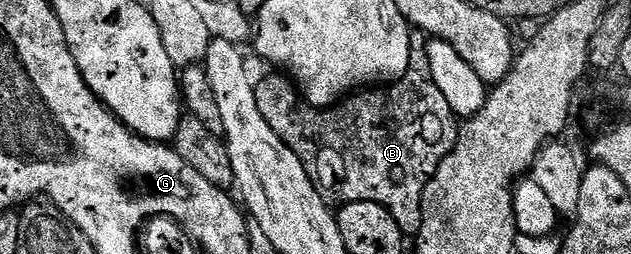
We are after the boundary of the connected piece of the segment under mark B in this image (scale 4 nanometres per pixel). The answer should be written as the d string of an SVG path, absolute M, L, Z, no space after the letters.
M413 31L410 62L401 80L375 90L357 91L331 108L311 108L304 103L295 83L287 75L268 76L256 84L256 101L258 110L262 110L262 118L266 118L274 134L278 134L278 138L282 138L282 142L286 142L286 146L298 154L321 198L332 206L354 202L382 204L408 238L414 238L420 232L422 194L428 181L440 163L452 153L460 136L458 118L450 110L450 102L442 98L442 90L438 90L430 74L428 42L429 37L423 32Z

